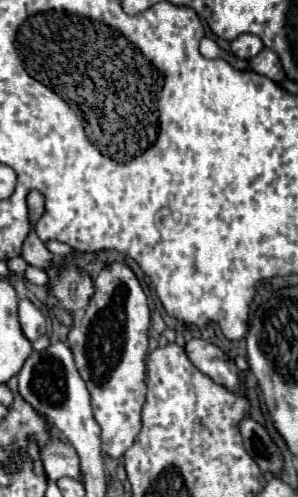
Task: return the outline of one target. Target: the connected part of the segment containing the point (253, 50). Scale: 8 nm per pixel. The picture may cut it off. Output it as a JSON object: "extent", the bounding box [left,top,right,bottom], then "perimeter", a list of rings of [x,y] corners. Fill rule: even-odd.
{"extent":[231,34,263,60],"perimeter":[[[241,34],[231,42],[231,52],[241,60],[255,58],[261,50],[263,50],[263,42],[255,34]]]}

